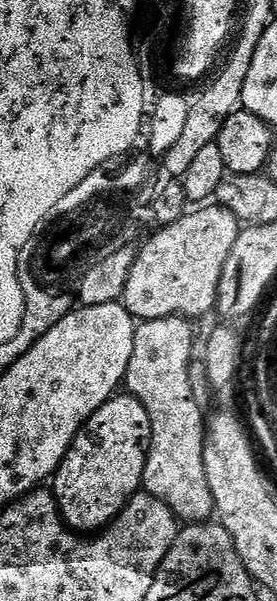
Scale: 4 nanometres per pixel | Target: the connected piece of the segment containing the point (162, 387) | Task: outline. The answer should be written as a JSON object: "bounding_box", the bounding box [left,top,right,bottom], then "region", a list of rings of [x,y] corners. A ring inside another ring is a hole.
{"bounding_box":[124,316,216,524],"region":[[[181,316],[176,318],[157,318],[151,322],[143,321],[141,325],[137,327],[134,336],[134,351],[132,352],[132,360],[128,364],[126,369],[126,376],[124,379],[124,386],[129,393],[134,397],[139,398],[144,405],[146,405],[146,411],[150,417],[150,453],[146,456],[146,467],[144,468],[144,476],[142,477],[142,486],[145,493],[156,496],[156,500],[160,500],[164,504],[168,504],[168,508],[174,515],[176,515],[183,523],[186,524],[202,524],[207,520],[213,519],[216,514],[216,499],[214,494],[210,491],[208,485],[208,471],[205,468],[205,444],[207,427],[204,425],[204,410],[196,404],[196,400],[193,399],[191,380],[189,379],[189,370],[192,363],[194,354],[194,326],[195,323],[189,318],[183,318]]]}

